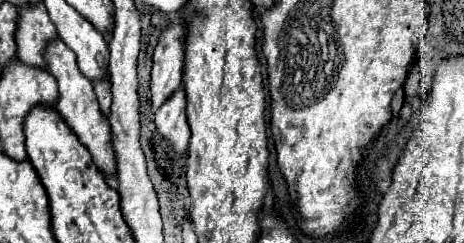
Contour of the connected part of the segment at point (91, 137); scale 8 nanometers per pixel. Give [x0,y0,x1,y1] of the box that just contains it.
[44,39,116,173]

